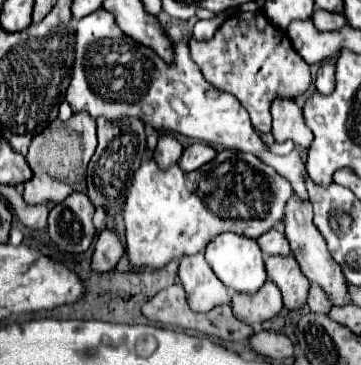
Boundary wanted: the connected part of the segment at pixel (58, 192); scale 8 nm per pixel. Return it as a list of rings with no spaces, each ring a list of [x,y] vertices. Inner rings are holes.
[[[78,113],[68,121],[54,121],[48,125],[28,149],[26,161],[34,171],[34,177],[24,185],[24,201],[28,205],[54,201],[60,203],[74,191],[86,191],[86,167],[96,149],[96,121]]]

